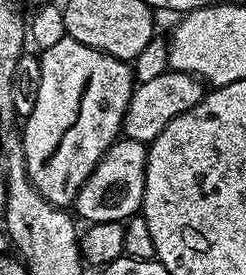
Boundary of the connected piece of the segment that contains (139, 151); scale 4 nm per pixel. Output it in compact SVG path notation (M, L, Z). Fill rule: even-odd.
M120 137L115 140L114 143L111 144L111 147L103 156L101 157L99 164L95 166L93 171L89 173L87 179L85 182L82 183L82 185L79 187L79 192L77 193L75 197L75 201L73 204L73 211L76 216L80 220L81 218L84 219L84 224L90 225L90 224L95 224L95 223L103 223L103 222L119 222L123 223L124 221L128 220L131 218L132 215L138 215L140 214L142 205L143 205L143 194L145 193L145 173L147 172L147 147L144 146L144 144L138 143L137 141L133 141L132 139L128 139L126 137Z

